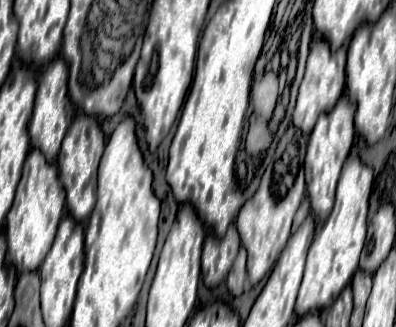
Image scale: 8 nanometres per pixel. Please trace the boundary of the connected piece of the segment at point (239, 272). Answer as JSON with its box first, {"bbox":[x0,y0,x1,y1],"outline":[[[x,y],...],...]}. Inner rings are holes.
{"bbox":[226,248,246,298],"outline":[[[240,248],[238,252],[238,258],[234,262],[234,268],[226,280],[228,284],[228,290],[234,298],[238,298],[242,292],[244,292],[244,280],[246,280],[246,250]]]}

